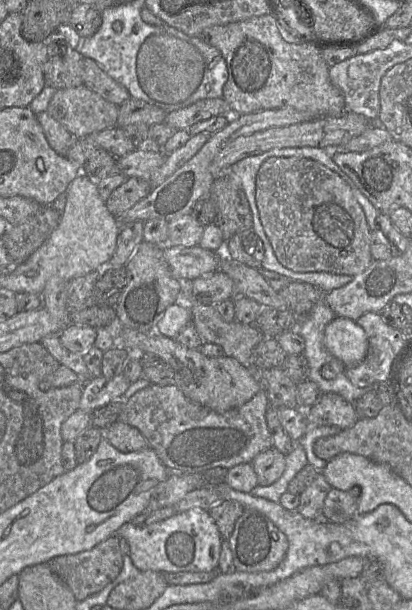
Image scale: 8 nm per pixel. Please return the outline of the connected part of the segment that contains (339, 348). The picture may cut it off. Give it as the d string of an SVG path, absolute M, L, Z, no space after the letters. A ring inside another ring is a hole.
M335 317L324 331L326 349L346 367L354 367L367 356L369 341L365 330L345 317Z

